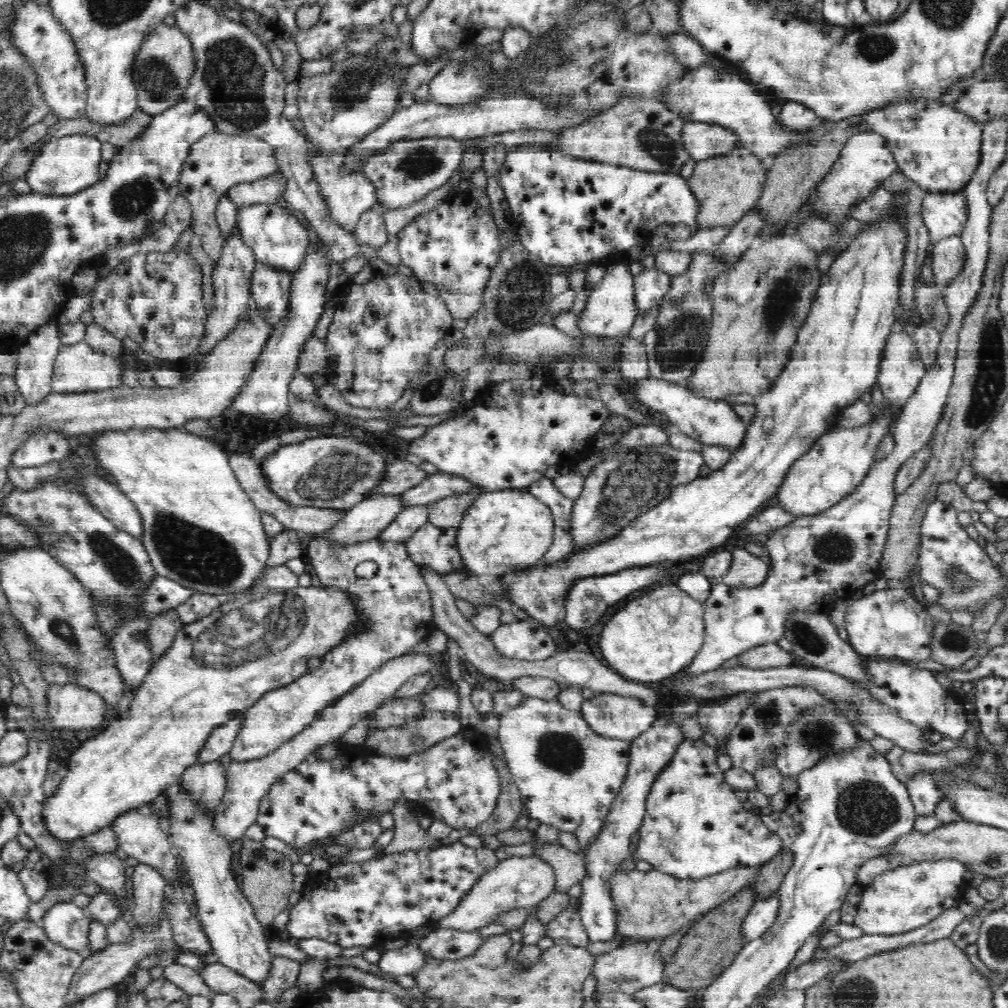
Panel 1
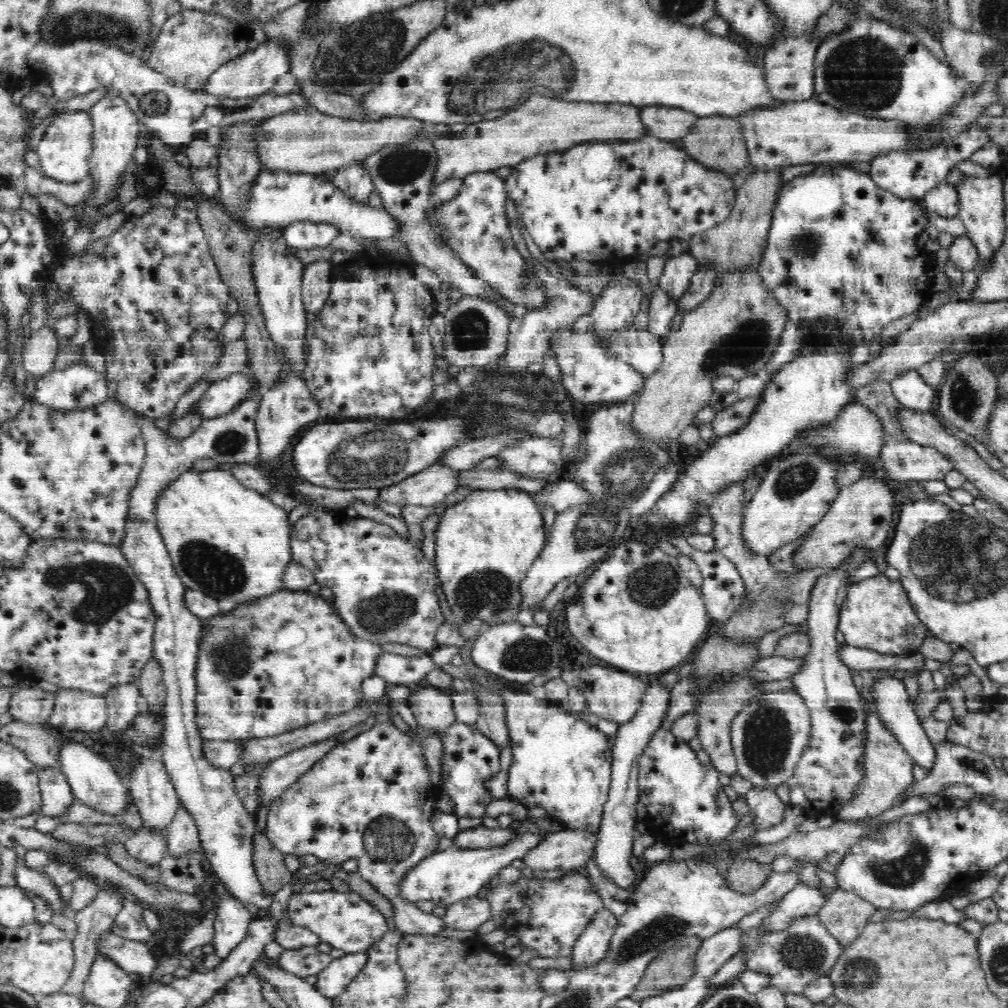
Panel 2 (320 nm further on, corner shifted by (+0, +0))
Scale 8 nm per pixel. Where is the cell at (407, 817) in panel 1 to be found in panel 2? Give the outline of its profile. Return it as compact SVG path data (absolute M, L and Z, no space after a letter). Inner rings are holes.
M434 687L421 688L407 700L419 726L444 731L456 722L453 696L449 691Z

